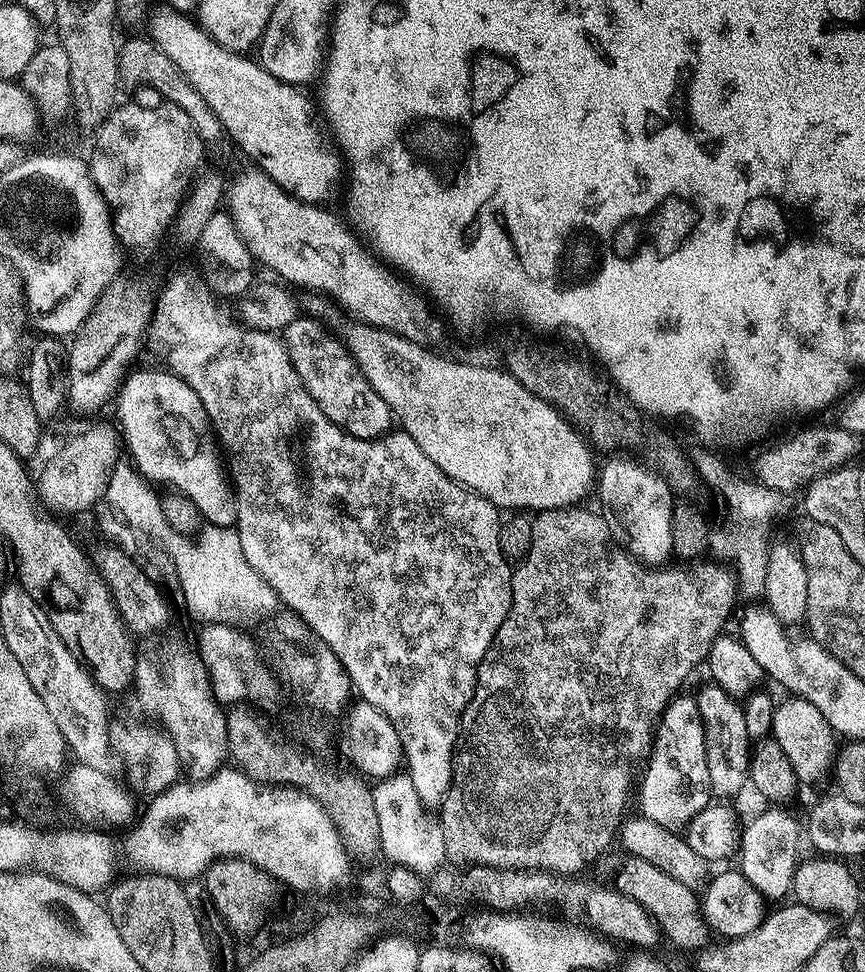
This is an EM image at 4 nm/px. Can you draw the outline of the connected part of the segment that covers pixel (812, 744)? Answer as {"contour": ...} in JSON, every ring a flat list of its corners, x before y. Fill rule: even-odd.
{"contour":[[797,698,785,699,773,710,771,739,776,740,786,758,790,758,790,766,794,766,794,774,801,785,816,784,827,776,829,779,838,751,837,734,813,703]]}

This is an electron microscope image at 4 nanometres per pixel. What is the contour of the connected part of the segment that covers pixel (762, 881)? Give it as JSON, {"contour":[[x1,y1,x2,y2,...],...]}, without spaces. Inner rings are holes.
{"contour":[[768,806,765,809,761,816,756,816,748,825,746,823,743,825,738,847,738,859,740,858,738,870,763,894,765,901,780,902,785,899,783,896,787,897,792,890,800,836,802,840,802,824,801,821,799,824,788,810,781,807]]}

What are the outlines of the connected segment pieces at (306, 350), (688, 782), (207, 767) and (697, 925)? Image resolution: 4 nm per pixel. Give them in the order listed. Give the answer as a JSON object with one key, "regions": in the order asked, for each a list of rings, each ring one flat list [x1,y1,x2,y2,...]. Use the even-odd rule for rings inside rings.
{"regions":[[[298,316,284,328,282,339,291,365,326,418,330,418,348,435,360,440,377,439,389,431,392,415,386,402,378,397,364,376,359,375,344,345,325,325,313,317]],[[680,694,675,697,665,708,663,716,658,721,658,727,654,732,654,739,647,757,648,769,644,772,644,781,639,781,640,808,639,811,650,822,658,822,671,832,680,832,688,827,691,820,698,815,710,803,710,774,706,770,706,754,704,753,704,723,698,714,695,695,684,696]],[[152,640,137,651,135,674,133,676,132,690,136,692,136,700,141,710,156,721,163,731,168,734,175,746,177,758,181,767,192,776,191,779,199,781,211,776,227,759,227,713,220,705,212,692,208,671,202,663,199,653,184,648,180,641]],[[628,856,616,876,614,887,616,891,634,898,643,906,660,928,663,939,669,940,676,948,685,948,688,952,699,953,709,947,710,929,704,921,702,900,690,886,682,886,670,874,662,874,658,866,650,866,650,862,642,862,642,858]]]}

